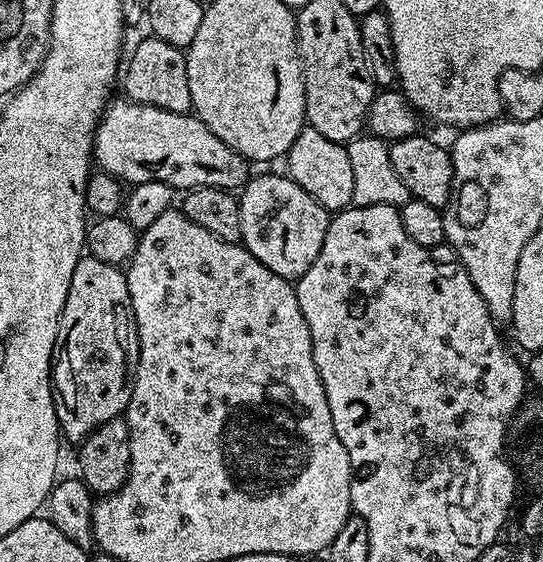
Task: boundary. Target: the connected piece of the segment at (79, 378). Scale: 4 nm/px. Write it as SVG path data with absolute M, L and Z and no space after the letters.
M90 254L82 255L81 261L75 266L75 274L71 274L71 290L67 290L67 302L61 311L59 330L57 331L57 345L53 348L53 366L51 369L51 383L53 385L53 402L57 406L57 423L61 425L61 434L66 441L73 446L80 445L103 422L111 422L118 419L124 413L125 408L131 402L133 393L133 380L137 376L137 363L139 362L139 338L137 337L137 324L133 320L133 307L131 306L131 294L127 290L127 278L124 271L118 265L108 264L104 259Z

